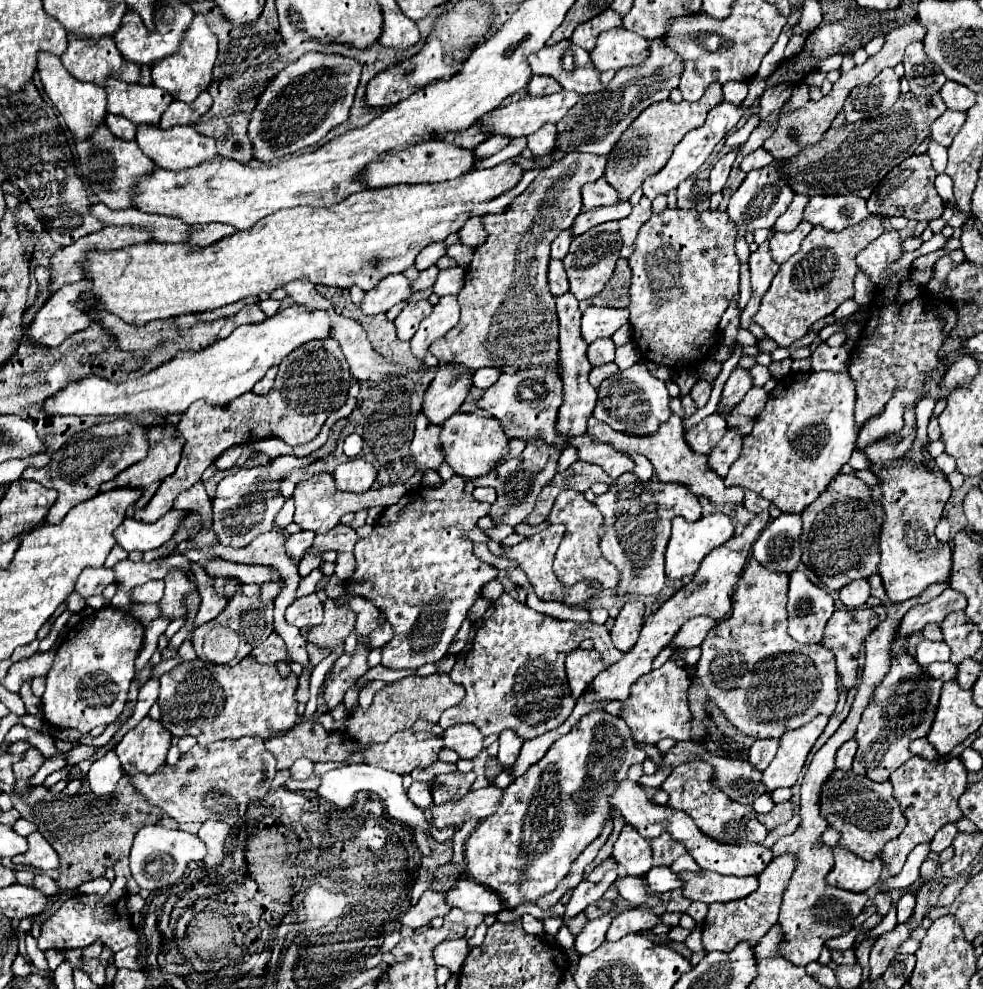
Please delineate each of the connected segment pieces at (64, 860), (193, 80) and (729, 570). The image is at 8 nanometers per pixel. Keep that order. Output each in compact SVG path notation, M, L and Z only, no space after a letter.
M127 776L119 780L109 800L103 800L85 788L77 794L55 794L49 788L33 788L29 790L27 798L13 792L11 800L13 808L17 808L25 820L33 822L59 854L59 890L75 890L83 882L103 876L105 870L113 868L119 858L129 856L133 838L145 824L161 824L167 828L179 826L159 806L151 806L147 798L141 798Z
M195 14L189 26L189 32L185 32L185 42L181 42L177 54L171 54L169 58L163 58L161 62L157 62L157 66L151 66L153 86L167 90L175 100L193 102L203 90L209 88L215 58L217 58L215 34L205 24L205 18L201 18L201 14Z
M761 512L757 514L749 524L747 528L743 530L741 536L733 536L729 542L725 542L723 546L715 548L711 554L707 554L697 570L697 574L693 576L693 580L683 586L681 590L677 590L667 602L661 604L661 608L657 612L653 612L645 624L643 624L643 630L641 630L641 636L637 640L637 644L633 646L633 650L629 654L623 654L623 658L611 666L607 666L601 674L597 674L597 678L593 680L591 684L591 690L587 694L583 694L581 698L577 698L577 706L573 710L573 714L555 730L551 730L549 734L543 734L541 738L533 738L529 742L523 744L521 748L521 754L515 762L515 766L509 770L513 772L515 776L521 776L525 774L525 770L539 762L543 758L543 754L547 754L549 746L553 746L553 742L561 736L565 736L585 714L589 712L595 712L595 710L603 710L607 702L611 700L625 700L629 698L631 694L631 686L633 682L637 682L637 678L641 678L643 674L647 674L649 670L653 670L653 658L665 648L669 646L669 642L673 640L673 634L677 634L677 630L681 630L681 626L689 620L689 618L695 618L695 616L711 616L711 618L725 618L729 612L731 612L731 598L733 598L733 590L743 574L743 568L745 568L745 562L751 554L751 546L753 542L757 540L757 536L761 534L761 530L767 526L769 522L769 512Z

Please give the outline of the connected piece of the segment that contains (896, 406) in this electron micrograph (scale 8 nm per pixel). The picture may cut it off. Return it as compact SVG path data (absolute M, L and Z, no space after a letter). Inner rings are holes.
M895 390L893 398L887 402L885 412L879 414L877 418L871 418L863 430L859 432L857 438L857 450L863 450L871 442L877 442L889 434L895 434L903 428L903 410L905 406L913 404L919 400L919 392L909 392L909 390Z

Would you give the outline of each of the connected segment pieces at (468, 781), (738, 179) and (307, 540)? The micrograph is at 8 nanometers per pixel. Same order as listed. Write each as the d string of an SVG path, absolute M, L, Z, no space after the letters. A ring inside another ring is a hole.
M451 772L451 774L441 774L433 780L433 800L435 804L445 804L445 802L457 802L461 800L469 790L471 784L475 782L475 772L469 774Z
M733 166L733 170L731 170L731 174L729 174L729 180L727 180L725 188L723 188L723 200L721 200L721 204L719 204L719 210L721 210L721 212L727 210L727 202L729 202L731 194L741 186L741 182L745 180L745 176L747 176L747 174L745 174L741 168Z
M299 532L293 536L285 536L285 550L287 550L287 556L291 558L293 564L299 562L303 550L313 546L313 538L315 538L313 532Z

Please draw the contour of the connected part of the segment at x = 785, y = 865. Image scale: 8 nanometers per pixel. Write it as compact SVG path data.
M781 854L761 872L757 892L749 894L747 898L735 900L735 902L709 906L707 918L701 926L703 928L703 948L707 952L713 952L713 950L731 952L743 940L747 940L749 944L755 946L769 932L769 928L777 922L781 900L783 900L783 890L789 884L789 878L793 876L795 868L797 868L797 856L795 854Z

